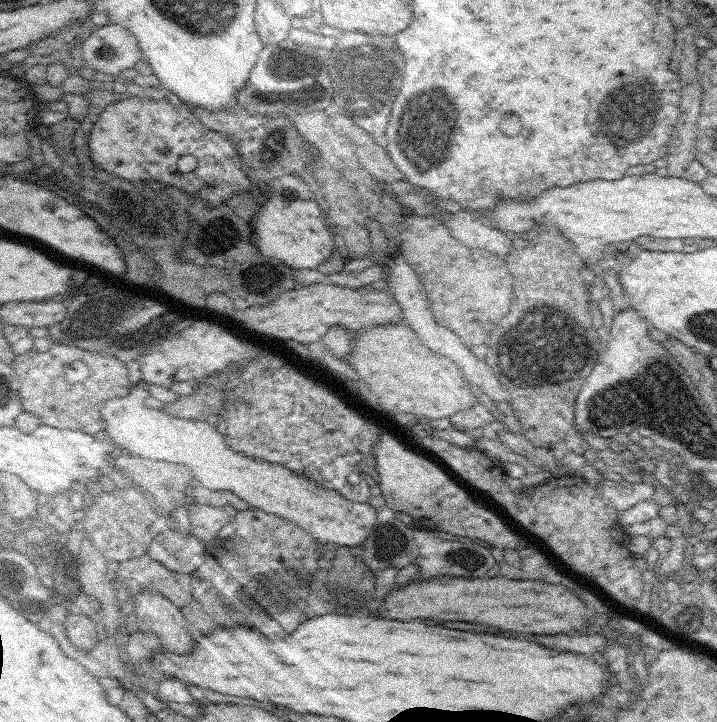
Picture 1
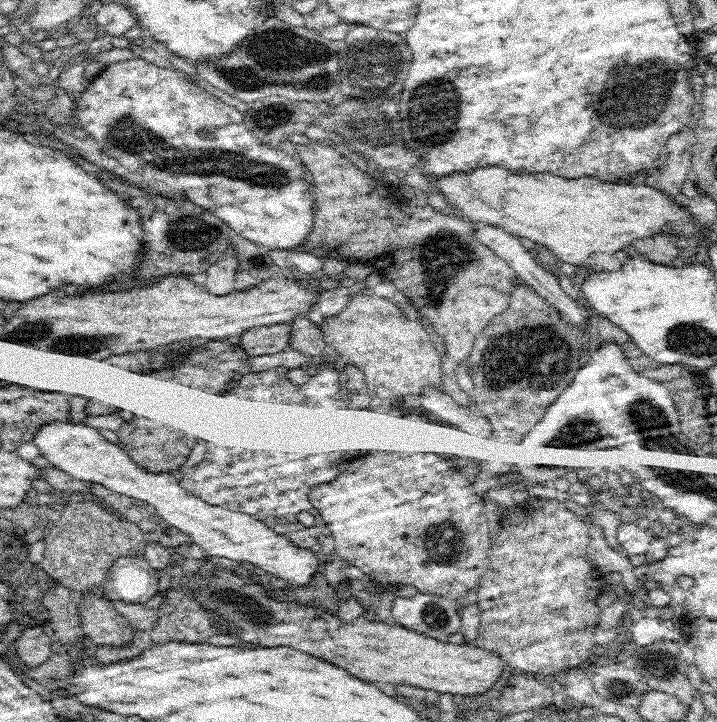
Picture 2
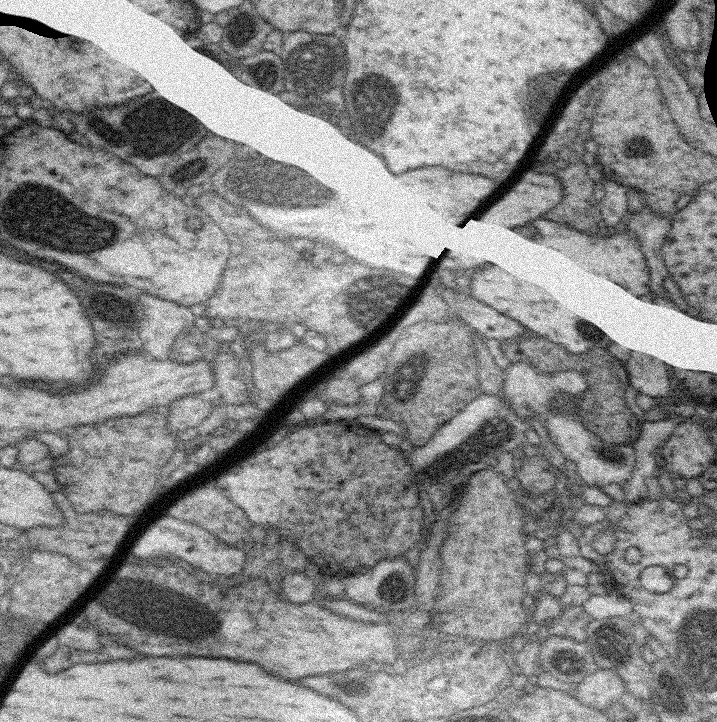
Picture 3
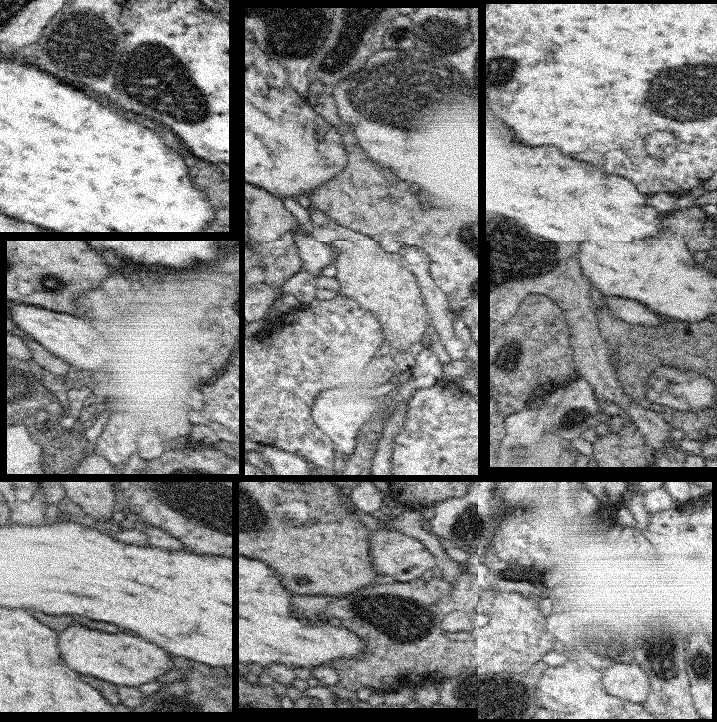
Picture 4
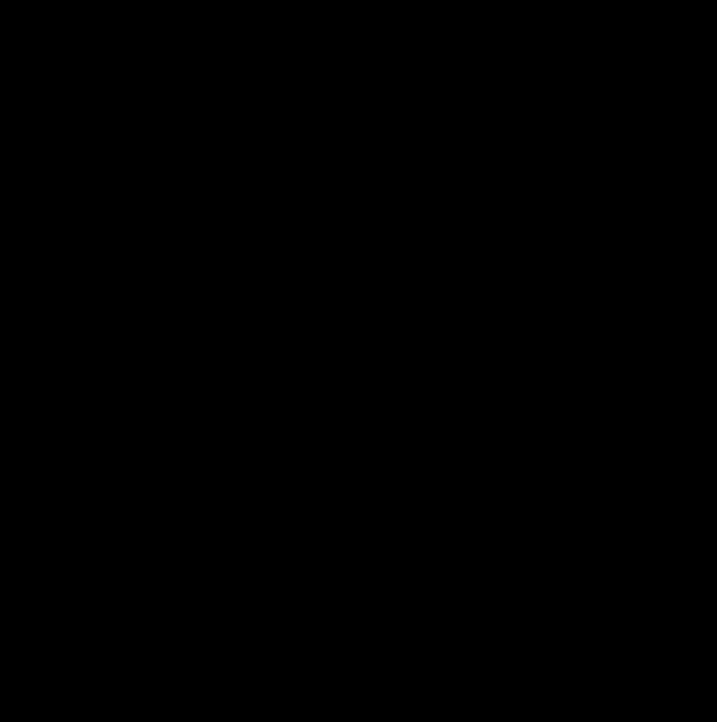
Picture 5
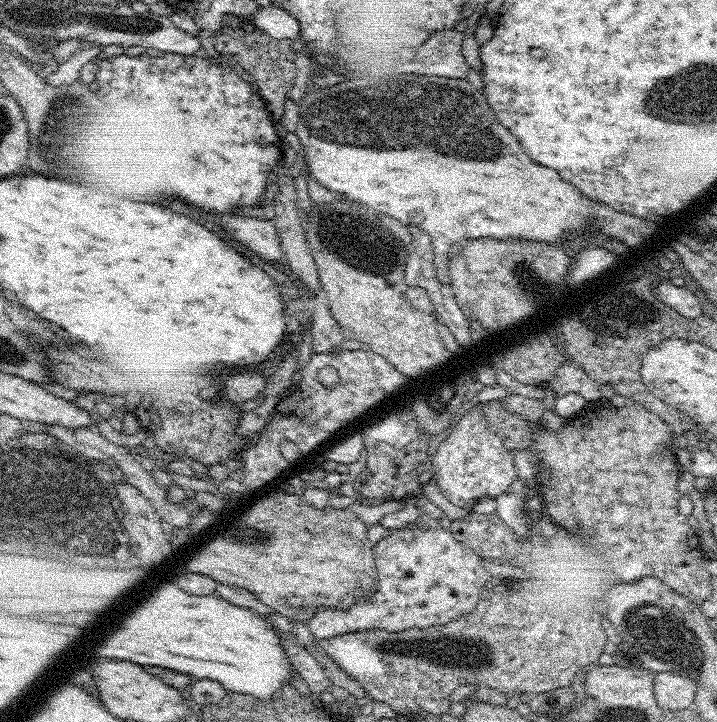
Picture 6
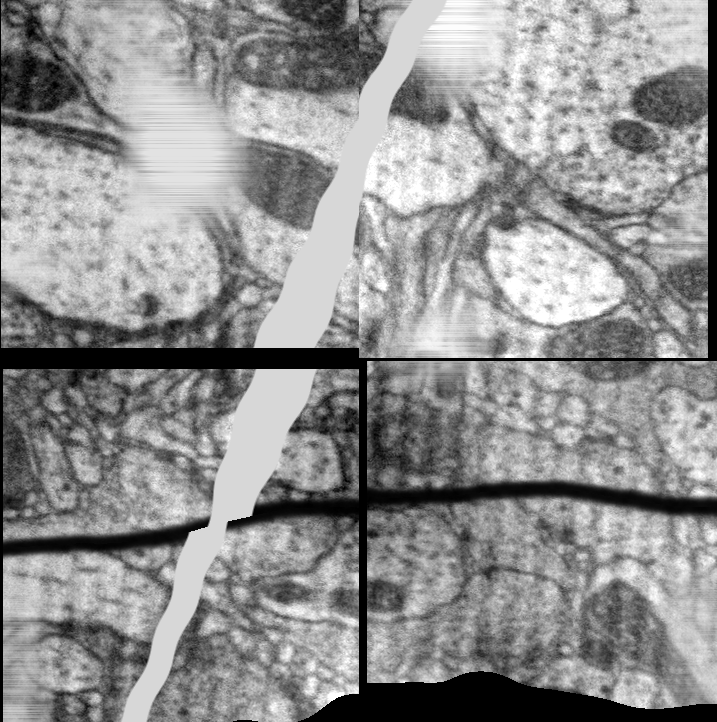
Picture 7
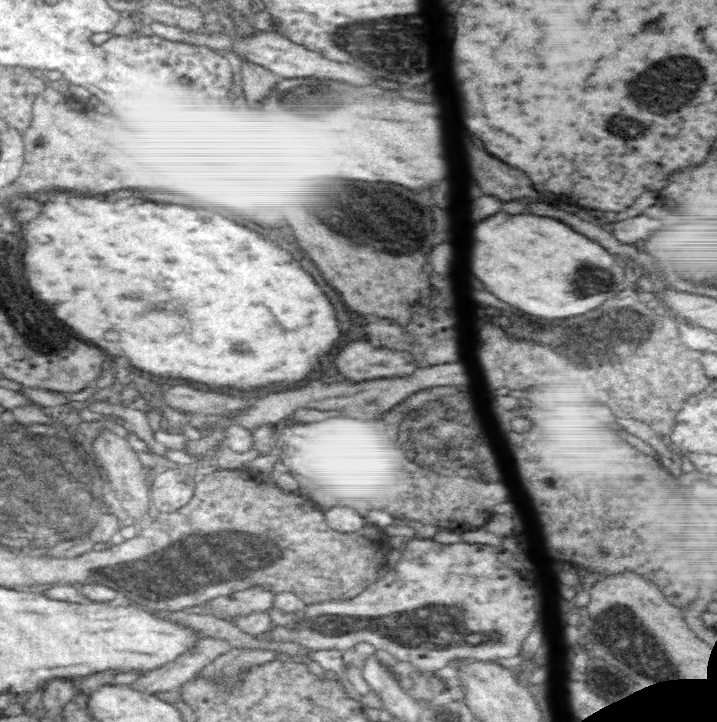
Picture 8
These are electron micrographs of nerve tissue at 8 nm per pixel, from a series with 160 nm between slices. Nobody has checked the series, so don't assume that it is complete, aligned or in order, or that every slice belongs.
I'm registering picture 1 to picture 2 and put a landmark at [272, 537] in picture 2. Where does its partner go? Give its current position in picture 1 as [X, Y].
[321, 489]

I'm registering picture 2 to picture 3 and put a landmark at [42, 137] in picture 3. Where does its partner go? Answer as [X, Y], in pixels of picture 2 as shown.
[143, 60]

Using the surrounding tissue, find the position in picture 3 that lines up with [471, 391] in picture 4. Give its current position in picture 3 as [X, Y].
[379, 424]

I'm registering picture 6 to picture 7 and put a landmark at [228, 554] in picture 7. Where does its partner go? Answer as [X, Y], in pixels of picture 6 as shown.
[268, 579]

